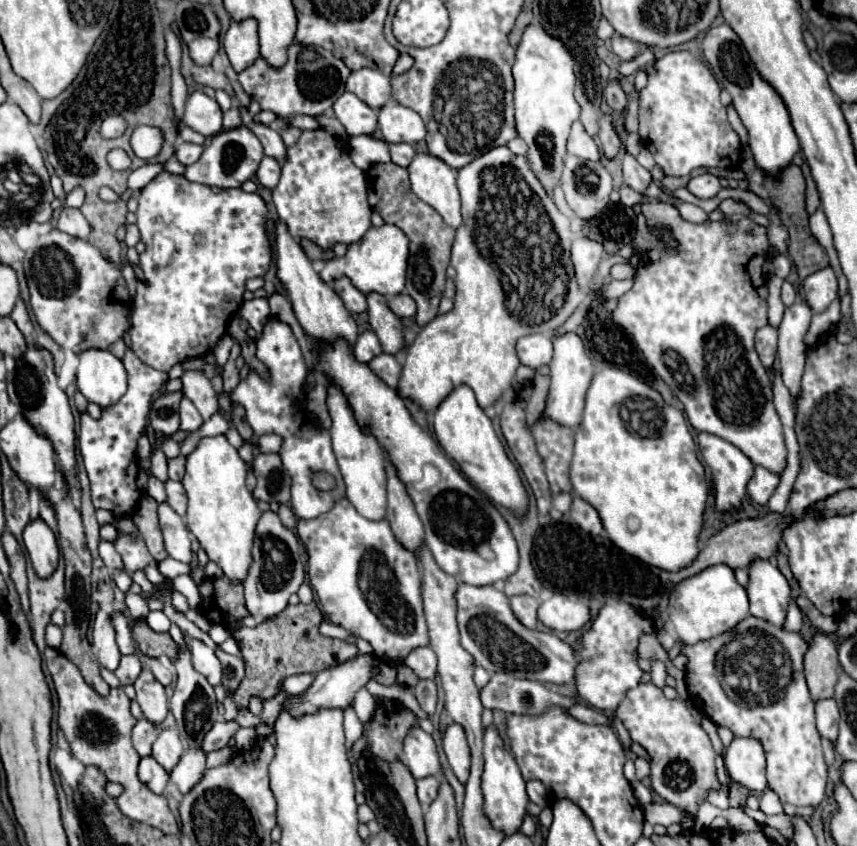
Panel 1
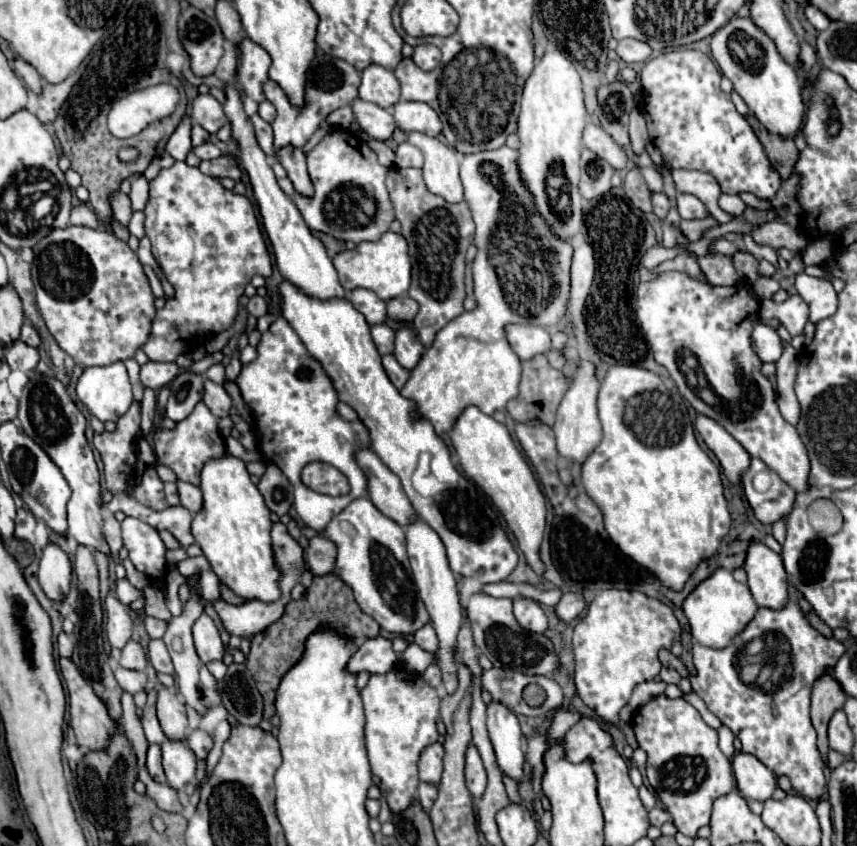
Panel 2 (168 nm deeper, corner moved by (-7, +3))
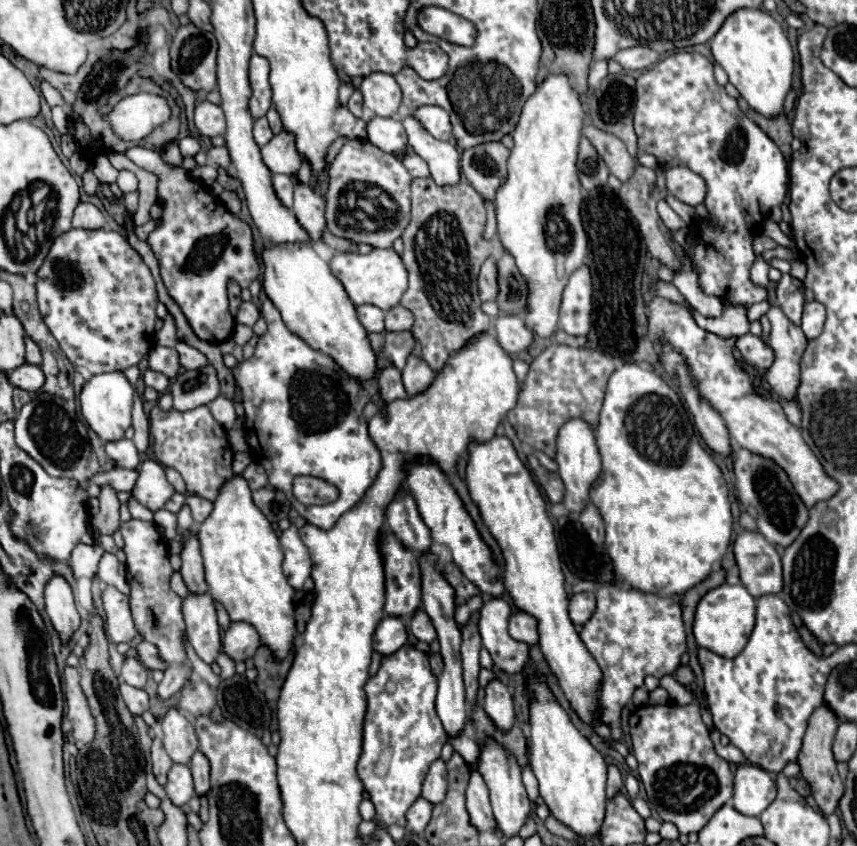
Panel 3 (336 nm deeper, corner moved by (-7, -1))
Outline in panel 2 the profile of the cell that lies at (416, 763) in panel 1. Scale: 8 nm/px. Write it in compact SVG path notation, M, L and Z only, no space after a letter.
M434 743L422 751L418 769L420 769L420 781L424 783L434 783L438 785L442 779L442 757L444 757L444 747L440 743Z

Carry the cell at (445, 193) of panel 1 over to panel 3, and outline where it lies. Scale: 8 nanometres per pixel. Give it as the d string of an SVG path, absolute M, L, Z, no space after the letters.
M412 115L404 119L410 149L420 155L430 169L430 177L436 185L458 185L460 183L460 155L452 143L434 139Z

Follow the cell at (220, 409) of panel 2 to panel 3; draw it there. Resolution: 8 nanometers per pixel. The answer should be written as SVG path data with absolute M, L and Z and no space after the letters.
M218 395L208 407L210 407L214 419L216 419L226 431L232 429L234 421L236 421L236 413L234 413L234 403L232 403L230 399L226 399L224 395Z

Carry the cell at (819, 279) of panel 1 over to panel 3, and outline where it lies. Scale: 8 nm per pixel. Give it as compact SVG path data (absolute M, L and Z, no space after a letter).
M808 301L804 305L804 317L802 317L802 331L806 333L808 339L814 339L822 333L822 325L824 325L824 317L826 317L826 307L822 303Z

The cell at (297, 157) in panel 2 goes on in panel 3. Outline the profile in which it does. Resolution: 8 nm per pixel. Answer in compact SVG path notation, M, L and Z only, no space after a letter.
M292 175L294 183L294 207L292 211L298 217L298 223L308 231L310 239L316 243L320 241L322 233L326 231L326 221L324 221L324 199L312 191L310 185L298 181L296 175Z

